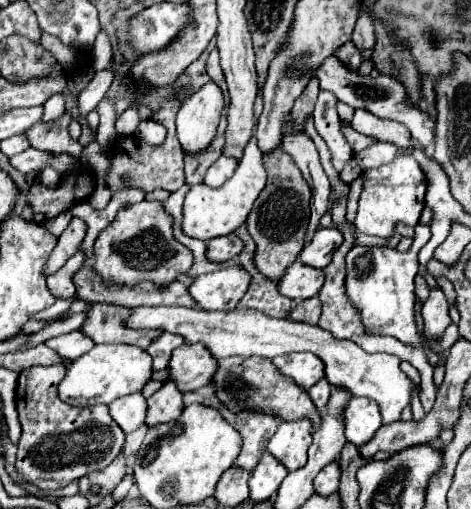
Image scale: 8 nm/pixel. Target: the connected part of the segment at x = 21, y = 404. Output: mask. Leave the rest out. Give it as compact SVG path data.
M64 364L32 366L20 372L16 388L16 406L22 424L16 470L24 484L40 490L58 490L88 472L106 468L124 446L124 432L110 416L108 406L74 408L60 400L58 384L64 374Z

